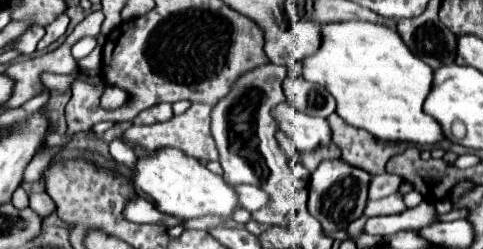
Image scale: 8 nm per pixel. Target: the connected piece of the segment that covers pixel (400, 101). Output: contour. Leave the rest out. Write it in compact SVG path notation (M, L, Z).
M334 22L324 24L322 28L322 46L316 54L308 56L304 62L304 78L316 84L322 84L336 100L338 116L354 128L362 128L370 132L374 138L390 140L390 142L406 142L406 144L420 144L420 146L434 146L444 140L444 132L440 124L424 114L422 104L426 94L432 88L432 68L426 62L420 62L396 30L390 30L380 24L372 22Z

